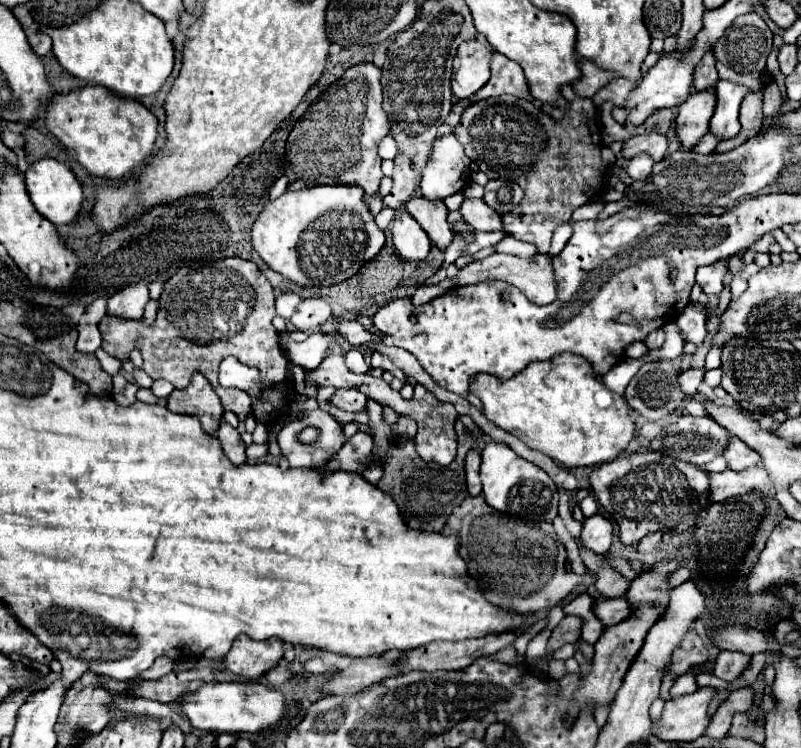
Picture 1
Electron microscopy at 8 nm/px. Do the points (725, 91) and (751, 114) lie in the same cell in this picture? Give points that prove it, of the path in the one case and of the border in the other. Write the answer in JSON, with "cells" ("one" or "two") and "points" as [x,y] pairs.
{"cells":"two","points":[[719,142],[735,137],[742,130],[740,120],[741,104],[744,100],[744,97],[746,95],[749,95],[751,92]]}

